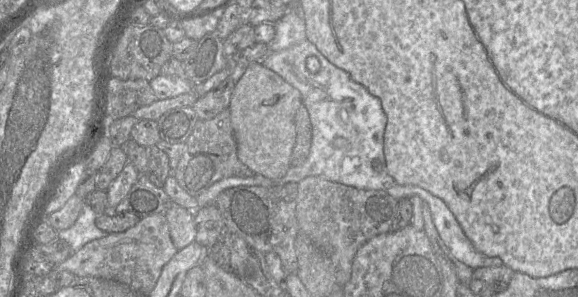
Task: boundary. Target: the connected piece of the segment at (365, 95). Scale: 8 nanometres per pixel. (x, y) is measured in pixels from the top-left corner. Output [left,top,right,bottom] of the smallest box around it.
[196,39,503,270]

